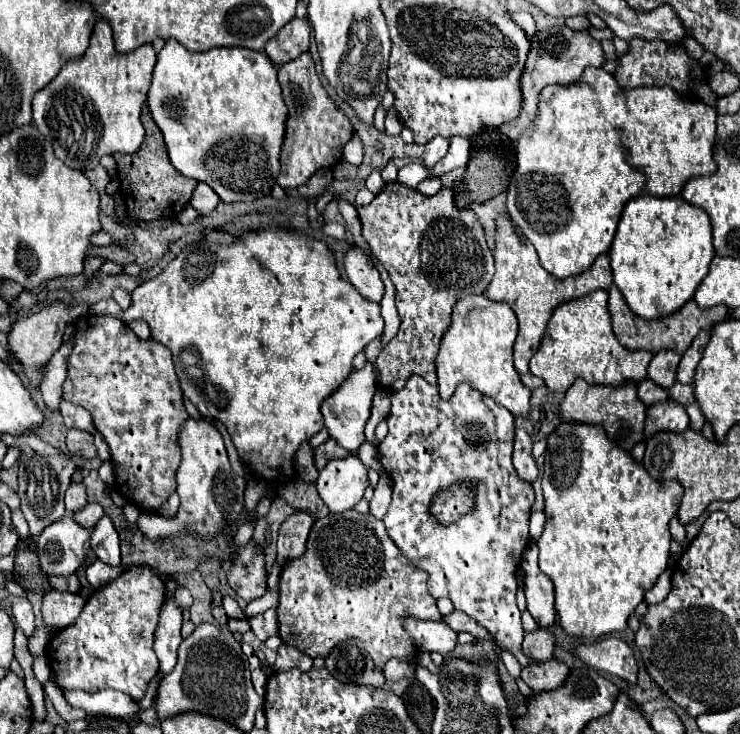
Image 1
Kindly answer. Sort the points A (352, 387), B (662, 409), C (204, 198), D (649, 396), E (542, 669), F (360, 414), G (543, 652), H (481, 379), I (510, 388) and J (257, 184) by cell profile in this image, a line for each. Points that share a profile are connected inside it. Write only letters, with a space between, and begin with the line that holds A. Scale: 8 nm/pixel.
A F
B
C
D
E
G
H I
J

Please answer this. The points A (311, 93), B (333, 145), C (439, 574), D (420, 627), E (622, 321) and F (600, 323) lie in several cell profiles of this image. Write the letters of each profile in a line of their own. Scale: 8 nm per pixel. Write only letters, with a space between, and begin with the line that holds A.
A B
C
D
E
F

